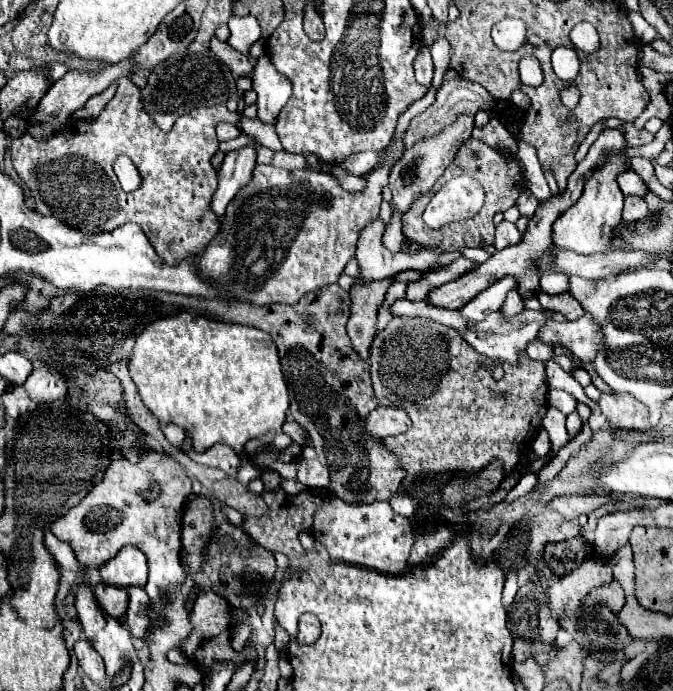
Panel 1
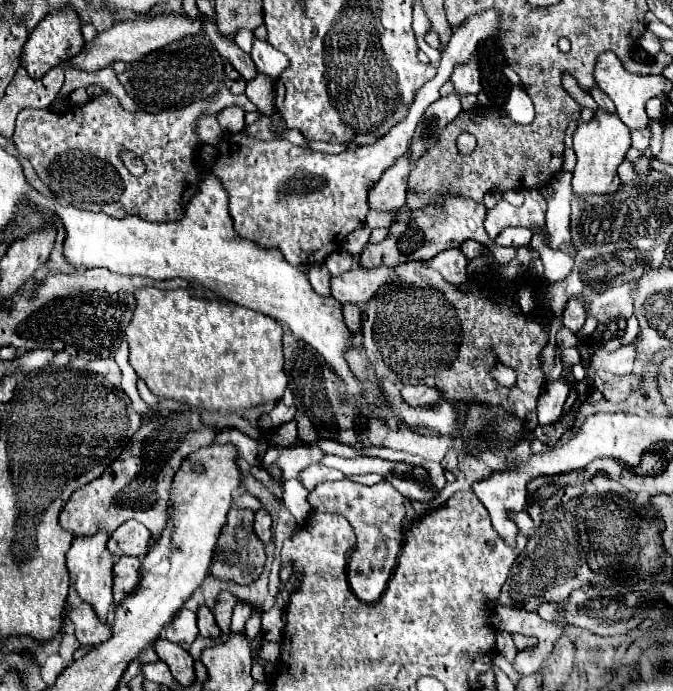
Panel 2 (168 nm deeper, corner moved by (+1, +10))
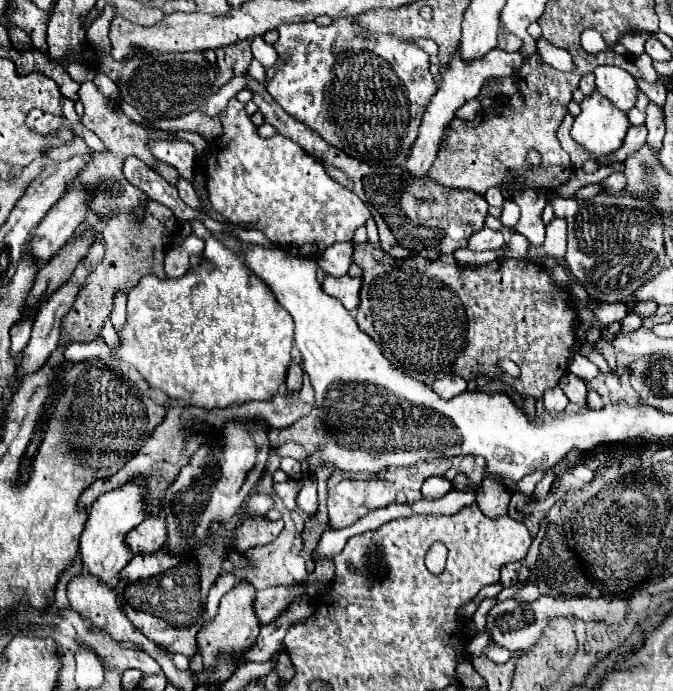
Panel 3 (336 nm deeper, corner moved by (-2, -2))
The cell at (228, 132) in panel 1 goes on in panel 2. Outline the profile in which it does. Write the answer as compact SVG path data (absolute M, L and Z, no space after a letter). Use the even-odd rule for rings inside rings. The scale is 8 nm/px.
M225 108L223 112L219 112L219 124L225 132L229 134L239 134L245 128L245 120L243 120L245 112L241 108Z

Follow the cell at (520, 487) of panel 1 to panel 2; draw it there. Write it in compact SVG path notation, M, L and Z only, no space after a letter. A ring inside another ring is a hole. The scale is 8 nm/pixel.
M573 298L571 303L567 303L563 312L562 323L571 330L571 332L579 332L585 324L585 306L579 300Z

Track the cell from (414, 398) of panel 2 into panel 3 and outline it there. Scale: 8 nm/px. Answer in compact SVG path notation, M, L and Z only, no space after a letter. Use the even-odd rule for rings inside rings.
M446 374L444 378L438 378L432 384L432 388L438 392L438 396L442 396L442 398L448 400L450 396L458 396L458 394L466 392L468 382L462 376L458 376L458 374Z

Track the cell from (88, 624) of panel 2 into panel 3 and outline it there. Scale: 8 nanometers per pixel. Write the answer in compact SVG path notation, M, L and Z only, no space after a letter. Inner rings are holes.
M78 574L78 576L70 578L70 582L68 582L68 600L70 600L70 606L72 606L76 612L80 612L82 616L90 618L96 628L106 630L114 640L118 640L118 642L128 642L128 640L130 640L130 642L138 644L144 652L148 652L152 658L154 658L154 656L168 656L158 644L154 644L150 638L146 638L146 636L126 618L126 614L122 612L120 604L116 602L116 592L114 592L114 588L112 588L110 584L106 584L106 582L102 582L100 578L90 576L90 574Z

